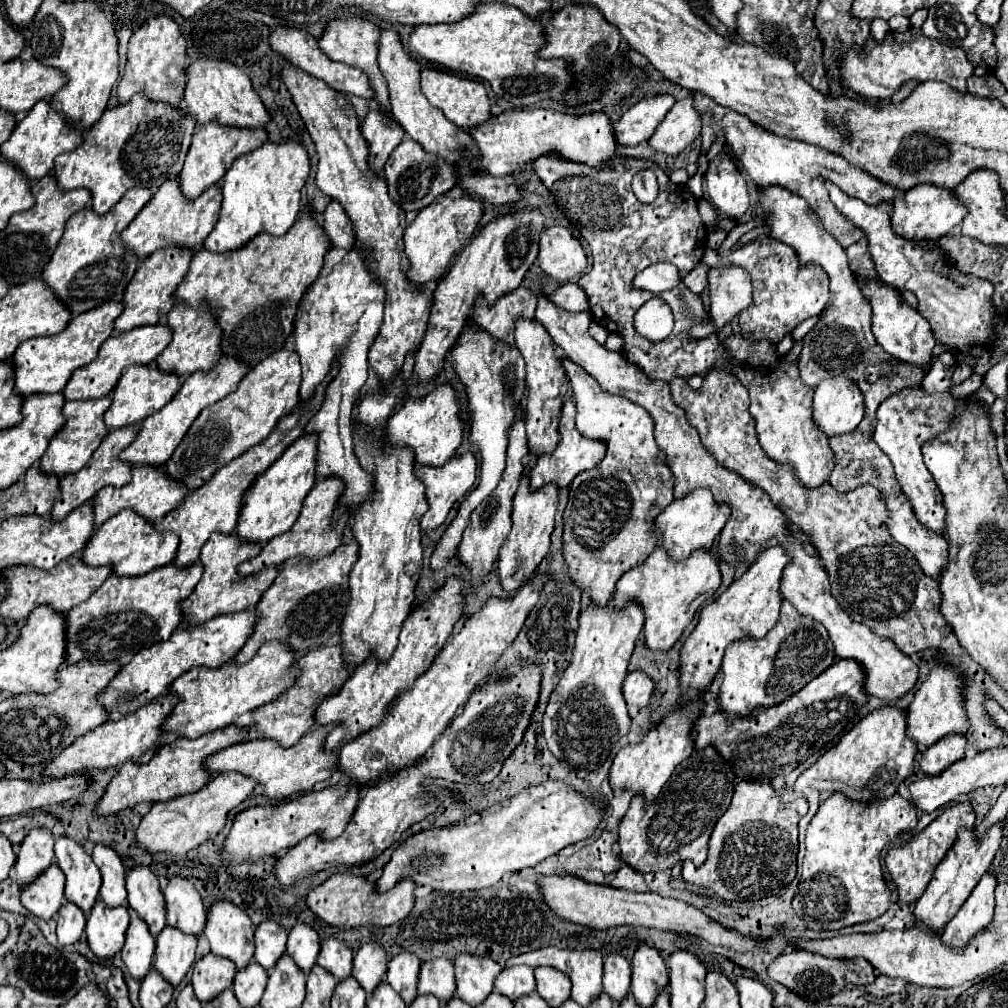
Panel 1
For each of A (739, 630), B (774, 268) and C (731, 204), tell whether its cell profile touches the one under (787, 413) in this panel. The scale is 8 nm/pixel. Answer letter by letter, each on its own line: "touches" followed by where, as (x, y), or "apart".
A: apart
B: touches (758, 339)
C: apart

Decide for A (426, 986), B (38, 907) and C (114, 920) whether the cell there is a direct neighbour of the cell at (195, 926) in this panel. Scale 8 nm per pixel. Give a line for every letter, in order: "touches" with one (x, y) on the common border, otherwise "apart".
A: apart
B: apart
C: apart

